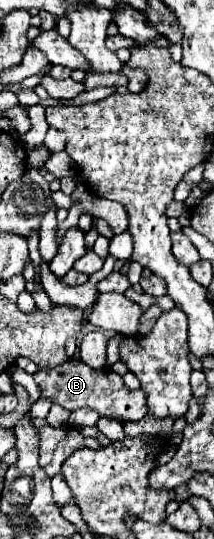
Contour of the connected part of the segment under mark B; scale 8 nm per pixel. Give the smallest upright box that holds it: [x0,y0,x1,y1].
[35,360,147,420]

